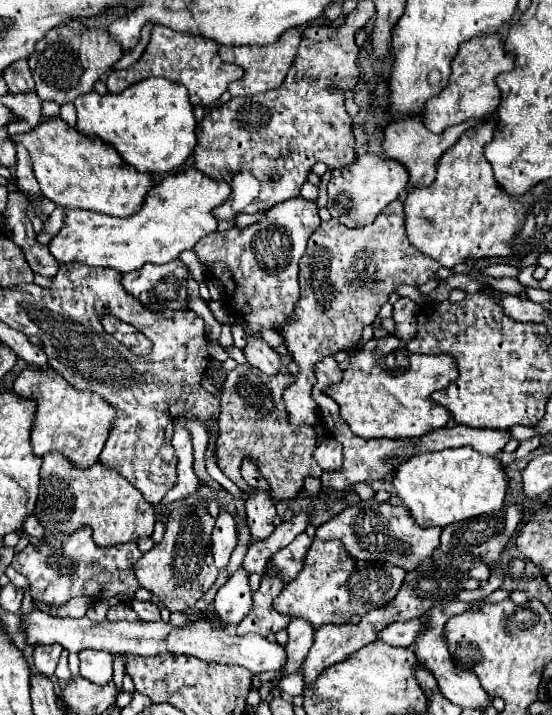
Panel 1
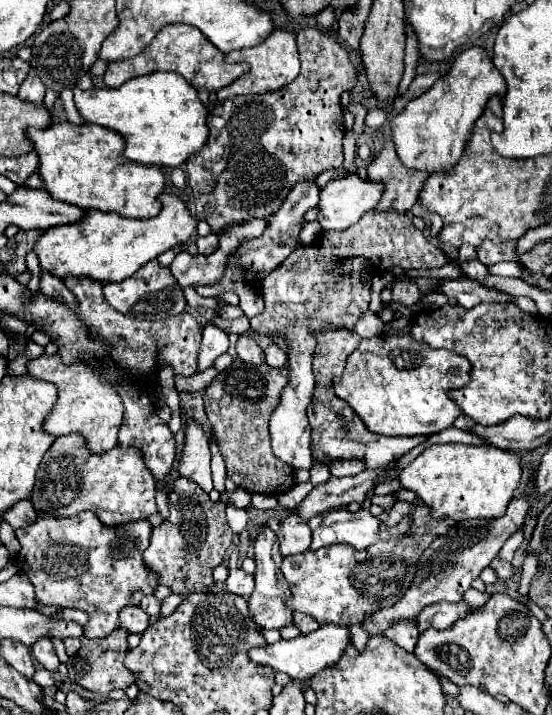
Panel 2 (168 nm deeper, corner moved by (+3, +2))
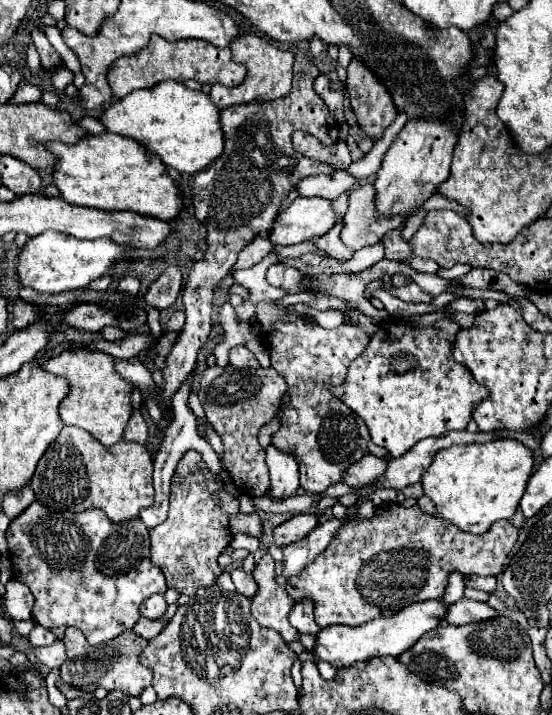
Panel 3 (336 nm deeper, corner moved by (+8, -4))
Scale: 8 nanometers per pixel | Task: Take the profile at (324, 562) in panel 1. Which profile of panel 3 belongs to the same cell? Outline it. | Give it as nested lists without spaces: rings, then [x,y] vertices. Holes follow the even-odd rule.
[[[382,504],[372,518],[342,524],[326,552],[316,556],[316,562],[308,564],[300,574],[288,578],[284,588],[296,602],[302,598],[314,600],[316,624],[320,628],[332,624],[358,626],[380,616],[392,616],[408,604],[440,598],[444,594],[444,584],[448,584],[448,572],[460,572],[462,576],[498,576],[504,570],[504,560],[516,540],[518,530],[512,528],[508,520],[498,520],[484,536],[474,536],[448,524],[444,518],[424,514],[418,506],[404,508],[400,504]]]

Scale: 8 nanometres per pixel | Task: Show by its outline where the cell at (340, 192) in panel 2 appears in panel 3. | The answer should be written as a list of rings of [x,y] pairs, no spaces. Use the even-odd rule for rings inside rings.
[[[296,198],[276,216],[268,240],[278,246],[292,246],[320,238],[334,226],[332,202],[324,198]]]

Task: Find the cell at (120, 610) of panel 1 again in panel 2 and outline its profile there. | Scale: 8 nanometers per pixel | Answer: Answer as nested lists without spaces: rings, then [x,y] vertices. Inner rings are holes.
[[[127,606],[119,614],[119,622],[123,630],[131,634],[143,634],[145,628],[149,626],[149,616],[139,606]]]

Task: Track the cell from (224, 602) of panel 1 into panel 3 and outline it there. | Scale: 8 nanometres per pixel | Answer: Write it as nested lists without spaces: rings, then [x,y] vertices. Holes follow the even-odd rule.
[[[234,568],[234,570],[230,572],[230,576],[232,576],[232,580],[234,580],[234,584],[236,584],[236,590],[238,590],[240,594],[244,594],[244,596],[248,596],[248,598],[252,598],[252,596],[256,594],[258,584],[256,584],[252,572],[244,572],[242,568]]]

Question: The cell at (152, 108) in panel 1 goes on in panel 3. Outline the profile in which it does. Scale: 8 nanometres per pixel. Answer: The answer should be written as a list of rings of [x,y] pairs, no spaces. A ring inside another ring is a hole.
[[[160,82],[154,88],[148,90],[136,90],[124,96],[122,100],[108,106],[100,118],[100,122],[116,134],[128,136],[138,140],[146,150],[156,154],[166,166],[176,168],[178,172],[194,174],[204,170],[208,164],[212,164],[216,158],[220,158],[220,152],[224,150],[224,132],[220,126],[220,110],[212,104],[210,96],[202,90],[190,90],[180,82]]]

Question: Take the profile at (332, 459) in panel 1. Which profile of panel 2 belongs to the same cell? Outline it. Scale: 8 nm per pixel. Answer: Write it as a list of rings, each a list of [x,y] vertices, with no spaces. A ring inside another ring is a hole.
[[[333,460],[329,462],[329,470],[333,476],[341,478],[341,476],[355,476],[359,472],[363,472],[365,464],[361,460]]]

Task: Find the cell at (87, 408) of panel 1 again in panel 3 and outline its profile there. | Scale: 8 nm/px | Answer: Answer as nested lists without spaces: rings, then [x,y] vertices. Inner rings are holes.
[[[86,348],[64,350],[62,354],[44,362],[42,366],[52,374],[64,376],[70,384],[70,392],[60,408],[60,418],[64,420],[64,424],[72,424],[88,430],[104,446],[112,446],[122,440],[124,428],[134,410],[130,400],[134,384],[120,378],[120,374],[114,368],[114,358],[110,354],[98,350],[86,350]]]

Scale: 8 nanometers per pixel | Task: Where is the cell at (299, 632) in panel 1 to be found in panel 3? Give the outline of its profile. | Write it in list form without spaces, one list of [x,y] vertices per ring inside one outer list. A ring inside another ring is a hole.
[[[300,600],[294,604],[290,612],[290,624],[300,634],[316,634],[320,632],[320,626],[314,622],[314,604],[312,600]]]

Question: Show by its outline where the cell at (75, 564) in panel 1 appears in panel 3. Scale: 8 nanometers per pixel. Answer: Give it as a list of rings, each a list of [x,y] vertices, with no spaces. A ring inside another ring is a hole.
[[[34,502],[10,522],[6,530],[6,542],[14,578],[26,584],[36,598],[32,620],[50,630],[60,626],[76,626],[92,646],[130,630],[140,618],[140,604],[152,594],[166,592],[164,574],[150,560],[150,536],[140,518],[128,520],[124,524],[112,524],[104,512],[94,508],[78,514],[52,512],[50,508],[44,508],[44,504]]]

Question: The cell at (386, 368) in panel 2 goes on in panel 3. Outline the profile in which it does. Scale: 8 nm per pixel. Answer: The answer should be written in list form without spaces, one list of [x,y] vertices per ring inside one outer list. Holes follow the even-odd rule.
[[[450,308],[442,310],[442,318],[436,324],[422,328],[406,328],[402,320],[388,318],[372,336],[368,348],[350,364],[346,380],[340,386],[332,388],[334,396],[364,420],[372,442],[386,448],[390,458],[402,456],[408,452],[408,448],[424,438],[442,436],[450,430],[464,430],[472,420],[474,406],[490,396],[488,388],[478,384],[470,370],[452,358],[452,344],[458,332],[460,324],[454,320],[454,310]]]

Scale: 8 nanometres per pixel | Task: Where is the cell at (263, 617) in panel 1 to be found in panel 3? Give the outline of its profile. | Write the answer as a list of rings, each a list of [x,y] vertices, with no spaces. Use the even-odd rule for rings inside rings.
[[[264,554],[254,568],[254,578],[258,582],[258,592],[252,598],[252,616],[260,626],[274,628],[286,642],[294,642],[300,638],[296,628],[288,622],[288,614],[294,606],[292,596],[276,582],[274,574],[274,558]]]

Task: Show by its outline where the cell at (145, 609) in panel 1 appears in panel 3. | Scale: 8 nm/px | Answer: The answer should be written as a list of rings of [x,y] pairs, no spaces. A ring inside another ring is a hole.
[[[152,594],[148,600],[144,600],[144,604],[140,606],[140,614],[148,620],[156,620],[162,618],[162,614],[166,612],[168,604],[164,600],[164,594]]]

